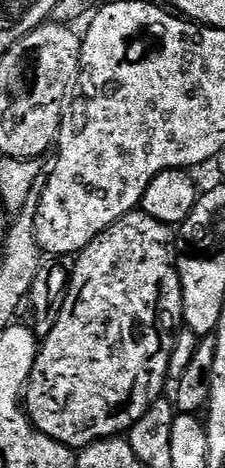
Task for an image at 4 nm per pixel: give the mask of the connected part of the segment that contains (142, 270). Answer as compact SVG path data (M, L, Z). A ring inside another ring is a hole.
M134 210L100 232L93 241L82 250L76 257L76 264L72 276L69 280L68 292L65 293L65 301L62 304L61 312L58 313L58 320L54 324L54 329L40 341L37 349L37 360L33 364L33 369L29 375L29 383L26 384L23 393L23 407L29 414L29 419L33 425L43 434L50 436L55 442L65 444L68 448L80 450L94 444L96 440L108 440L120 437L128 433L129 429L147 414L150 406L159 399L162 399L161 392L169 380L168 366L171 362L174 341L178 331L182 327L183 317L181 315L181 279L177 273L175 263L175 232L172 227L155 218L151 218L146 212Z

